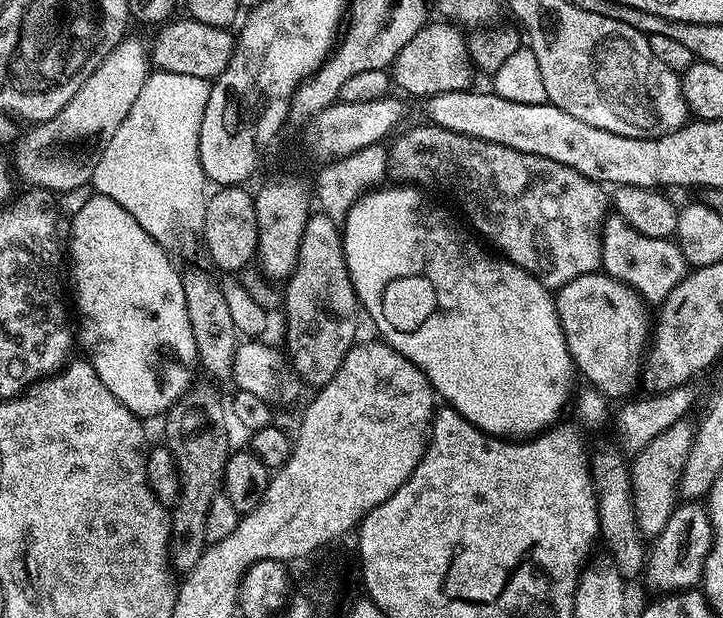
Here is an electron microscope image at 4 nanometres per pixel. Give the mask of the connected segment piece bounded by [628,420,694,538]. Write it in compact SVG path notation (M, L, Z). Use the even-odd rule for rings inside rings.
M680 421L653 437L629 465L629 480L632 488L632 506L636 512L636 526L641 537L655 538L666 526L670 514L676 507L681 472L685 468L686 455L692 445L693 427L687 421Z

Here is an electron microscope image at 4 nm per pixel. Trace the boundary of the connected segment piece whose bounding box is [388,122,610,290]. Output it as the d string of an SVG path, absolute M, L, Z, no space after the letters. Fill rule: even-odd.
M425 122L421 128L402 133L390 144L388 176L404 186L415 186L429 193L441 192L449 196L464 211L465 218L481 232L479 235L503 259L526 270L549 290L558 290L566 282L601 267L601 235L610 212L609 193L596 181L578 174L578 170L570 170L570 166L562 162L550 162L550 158L542 158L538 154L510 150L510 146L486 142L482 138L454 134L454 130Z

